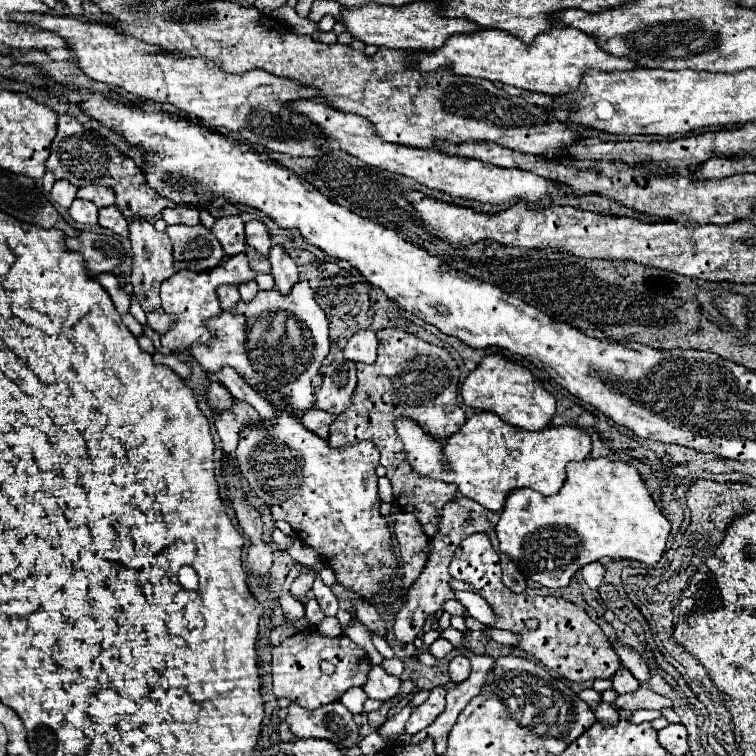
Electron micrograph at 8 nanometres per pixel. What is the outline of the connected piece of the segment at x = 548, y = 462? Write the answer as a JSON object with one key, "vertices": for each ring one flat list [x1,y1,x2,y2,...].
{"vertices":[[493,412,473,414,445,444,425,434,413,420,397,420,395,428,417,474,457,484,463,496,491,512,501,512,507,496,517,488,531,488,545,496,559,492,565,482,567,462,583,460,591,452,591,438,581,428,545,426,539,432,529,432,499,420]]}

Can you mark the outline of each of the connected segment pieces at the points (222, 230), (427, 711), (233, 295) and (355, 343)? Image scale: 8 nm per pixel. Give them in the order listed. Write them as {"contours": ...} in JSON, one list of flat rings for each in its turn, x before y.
{"contours":[[[239,216,219,218,211,230,219,238,227,256,245,252,245,248,247,248,245,246,245,228,243,228,243,220]],[[433,688,429,692,429,698,411,712,405,732,417,734,417,732,425,730,427,726,431,726,435,722,435,718,445,710,445,694,447,694,445,688]],[[233,284,219,286,217,288,217,298,219,298,219,304,221,304,223,310,231,310,241,300,241,296,237,292,237,286,233,286]],[[359,330,345,346,345,358,353,362,371,362,377,358,379,340,373,330]]]}

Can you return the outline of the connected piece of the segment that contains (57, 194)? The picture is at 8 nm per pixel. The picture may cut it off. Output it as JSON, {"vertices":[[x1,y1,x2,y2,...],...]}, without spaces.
{"vertices":[[65,180,55,182,55,186,51,188,53,200,55,200,59,206,63,206,63,208,69,208,69,206,71,206,71,202,75,200,75,192,77,192,77,188,75,188,73,184,67,184]]}

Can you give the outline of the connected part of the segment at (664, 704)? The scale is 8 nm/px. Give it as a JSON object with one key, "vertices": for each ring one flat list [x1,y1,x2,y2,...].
{"vertices":[[641,686,637,692,633,694,621,694,617,700,615,700,615,708,621,708,621,710,663,710,663,708,671,708,671,700,649,690,649,686]]}

